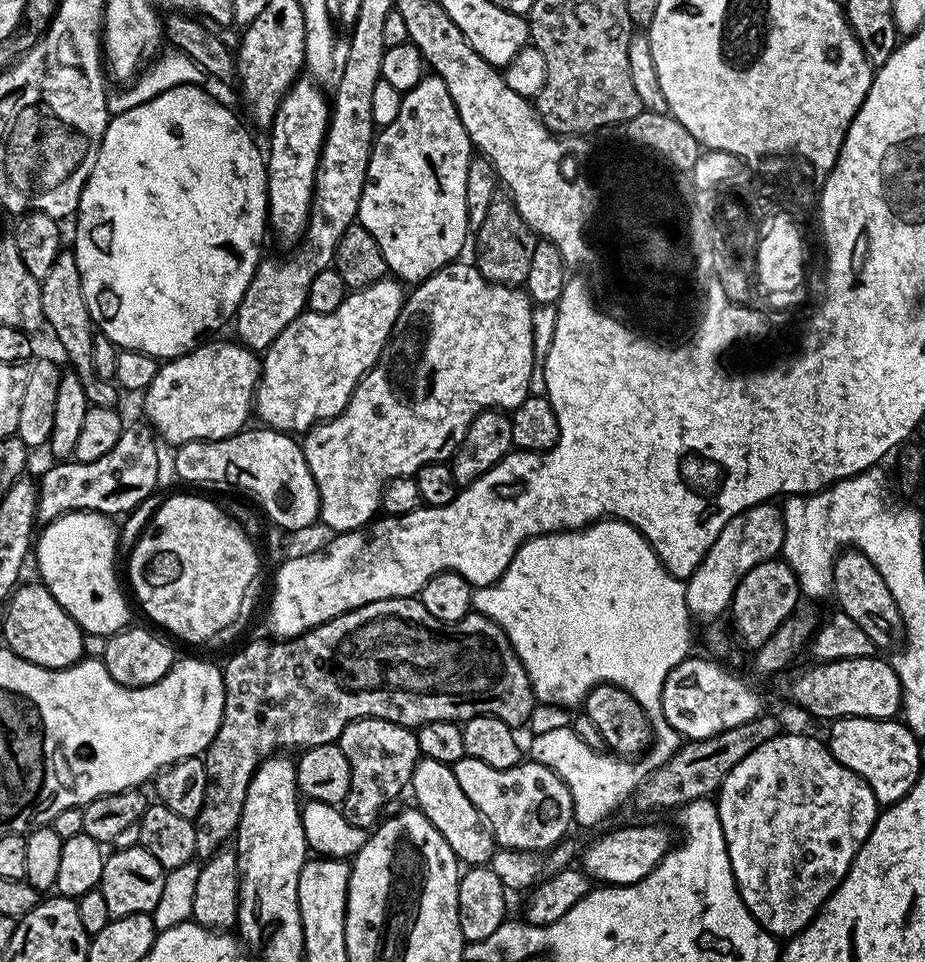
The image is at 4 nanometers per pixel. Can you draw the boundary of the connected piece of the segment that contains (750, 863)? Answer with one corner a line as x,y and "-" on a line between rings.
787,734
762,742
758,750
750,750
726,774
715,802
742,902
746,902
756,921
777,938
797,936
818,915
842,878
846,878
878,815
876,795
868,783
842,766
823,739

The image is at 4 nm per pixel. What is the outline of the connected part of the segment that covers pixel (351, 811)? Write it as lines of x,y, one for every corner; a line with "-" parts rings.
371,716
365,720
350,722
340,735
339,741
342,754
346,754
346,762
350,762
350,790
342,805
343,811
349,820
357,827
365,830
371,829
381,819
384,807
399,794
407,789
412,783
412,772
416,768
417,760
421,759
420,747
415,731
404,728
389,720
379,720

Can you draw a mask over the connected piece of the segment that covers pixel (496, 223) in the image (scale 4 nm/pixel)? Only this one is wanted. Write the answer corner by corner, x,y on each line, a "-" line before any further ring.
511,199
493,200
490,210
486,210
486,222
482,222
482,226
475,229
474,244
475,240
474,266
491,284
523,285
526,274
530,274
530,258
534,255
538,237
531,226
520,217

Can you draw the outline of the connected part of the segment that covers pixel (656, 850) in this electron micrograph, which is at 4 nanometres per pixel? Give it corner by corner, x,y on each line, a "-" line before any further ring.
632,824
629,828
616,828
589,842
582,867
589,878
604,886
636,884
660,865
673,844
674,840
668,837
667,830
660,824

